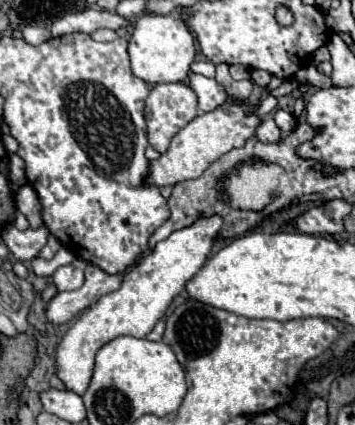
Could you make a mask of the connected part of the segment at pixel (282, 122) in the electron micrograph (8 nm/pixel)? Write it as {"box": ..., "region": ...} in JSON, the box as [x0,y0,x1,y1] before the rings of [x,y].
{"box":[273,110,297,132],"region":[[[275,110],[273,112],[273,118],[277,122],[277,126],[283,130],[283,132],[291,132],[295,126],[297,126],[297,120],[293,114],[285,112],[285,110]]]}

